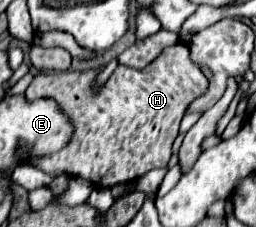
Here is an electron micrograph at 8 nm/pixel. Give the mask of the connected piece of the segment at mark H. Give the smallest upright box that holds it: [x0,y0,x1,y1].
[26,43,208,187]

